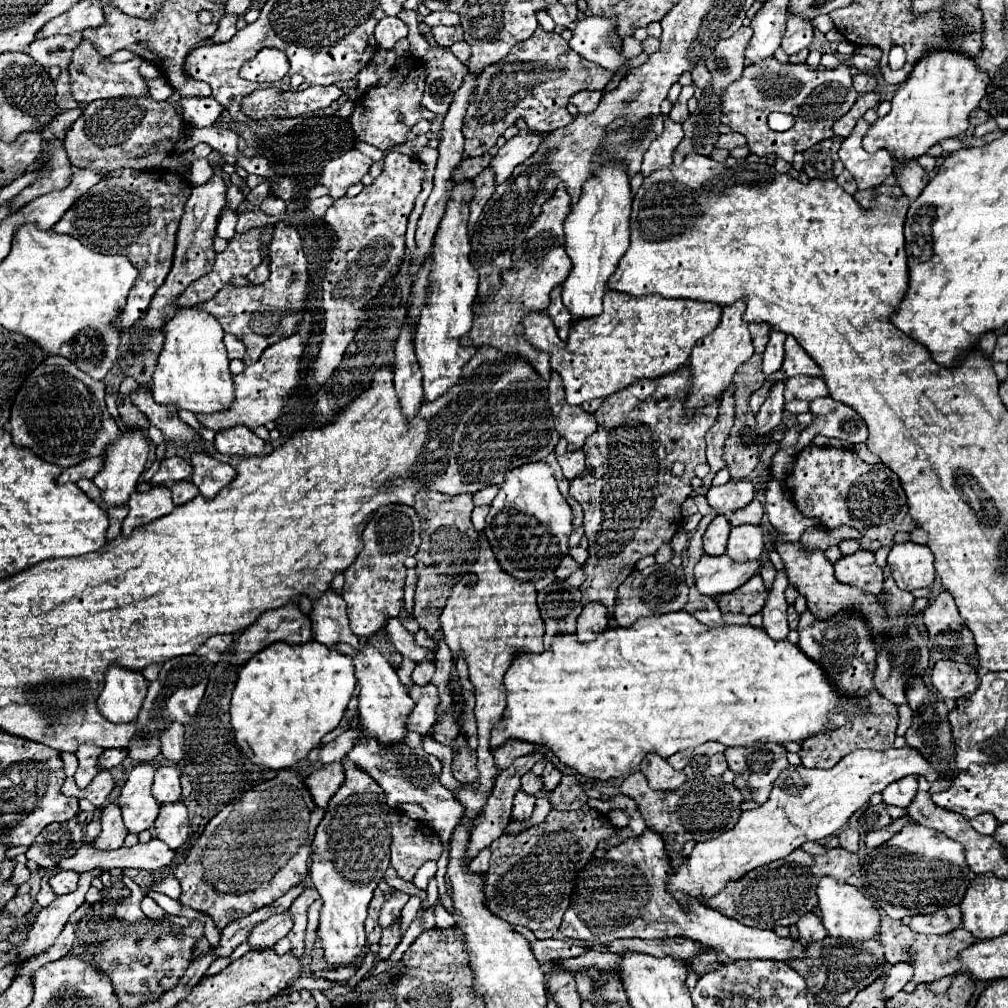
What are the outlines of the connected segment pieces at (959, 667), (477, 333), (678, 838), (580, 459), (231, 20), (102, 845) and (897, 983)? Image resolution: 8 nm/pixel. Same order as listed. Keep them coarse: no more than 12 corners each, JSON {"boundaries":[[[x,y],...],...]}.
{"boundaries":[[[937,661],[933,687],[945,701],[977,691],[979,673],[963,661]],[[563,183],[501,271],[503,285],[473,305],[463,345],[527,359],[549,379],[549,355],[523,335],[571,271]],[[635,771],[621,793],[637,803],[667,853],[733,829],[741,791],[697,777],[655,791]],[[559,439],[555,455],[569,481],[585,469],[583,449],[569,453]],[[223,15],[211,43],[225,43],[237,31],[237,17]],[[117,803],[103,807],[103,831],[93,841],[99,851],[123,847],[127,837]],[[911,963],[893,965],[885,975],[881,999],[891,999],[913,979]]]}

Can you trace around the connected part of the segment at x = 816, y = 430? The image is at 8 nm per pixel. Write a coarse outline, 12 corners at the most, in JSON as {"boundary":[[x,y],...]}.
{"boundary":[[831,397],[809,403],[813,423],[800,433],[797,452],[815,435],[867,441],[867,423]]}

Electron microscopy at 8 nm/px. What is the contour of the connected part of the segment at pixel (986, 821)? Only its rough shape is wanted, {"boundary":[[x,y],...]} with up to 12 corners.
{"boundary":[[991,813],[973,817],[971,827],[981,835],[993,835],[997,819]]}

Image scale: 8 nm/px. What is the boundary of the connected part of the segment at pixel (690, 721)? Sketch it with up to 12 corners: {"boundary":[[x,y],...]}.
{"boundary":[[687,611],[521,653],[489,747],[589,779],[803,741],[865,699]]}

